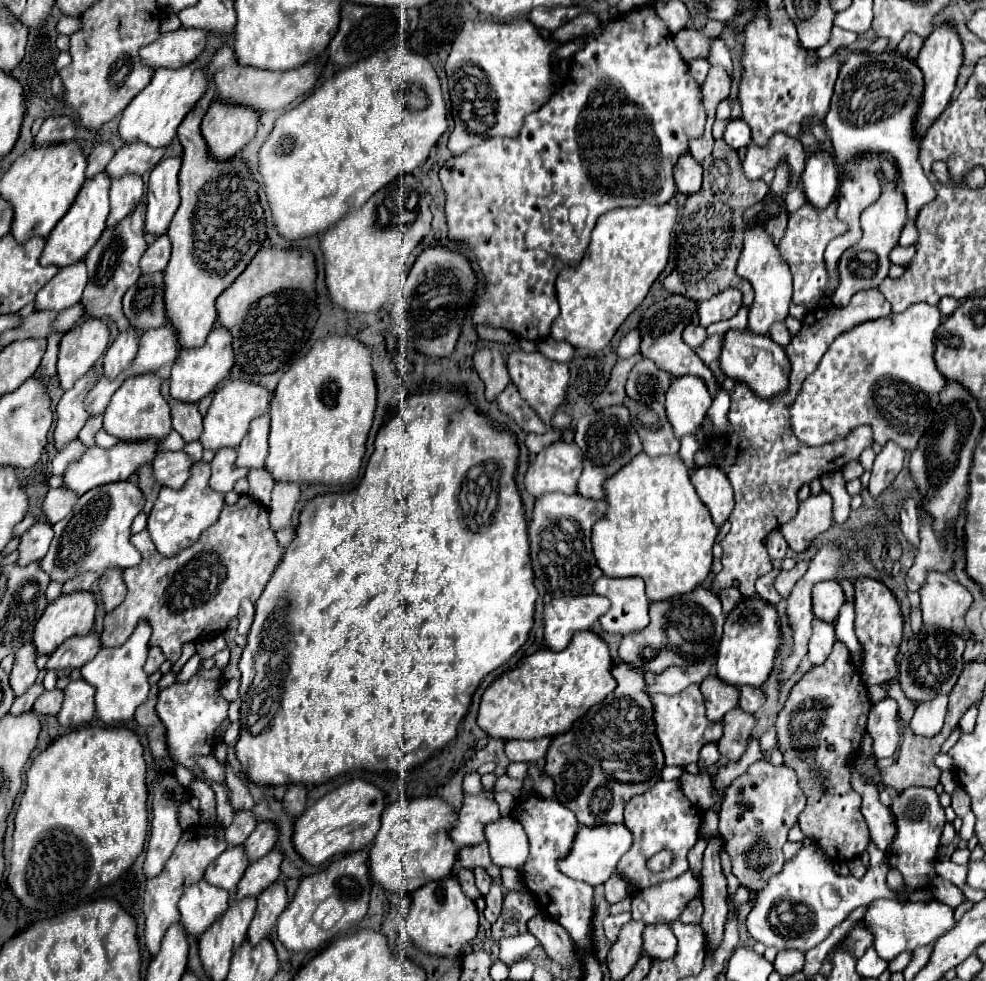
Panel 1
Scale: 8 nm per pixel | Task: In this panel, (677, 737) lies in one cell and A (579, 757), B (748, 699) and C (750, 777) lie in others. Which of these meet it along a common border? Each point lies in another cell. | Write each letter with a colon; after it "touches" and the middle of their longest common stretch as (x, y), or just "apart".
A: touches (656, 731)
B: apart
C: apart

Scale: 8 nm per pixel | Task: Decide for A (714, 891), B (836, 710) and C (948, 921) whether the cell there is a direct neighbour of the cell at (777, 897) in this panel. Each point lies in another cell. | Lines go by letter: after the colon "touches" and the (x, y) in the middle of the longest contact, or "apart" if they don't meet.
A: apart
B: touches (825, 852)
C: touches (879, 898)

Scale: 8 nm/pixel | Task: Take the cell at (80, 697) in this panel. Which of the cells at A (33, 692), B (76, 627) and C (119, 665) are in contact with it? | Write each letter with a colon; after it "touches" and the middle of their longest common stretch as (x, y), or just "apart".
A: apart
B: apart
C: touches (94, 693)

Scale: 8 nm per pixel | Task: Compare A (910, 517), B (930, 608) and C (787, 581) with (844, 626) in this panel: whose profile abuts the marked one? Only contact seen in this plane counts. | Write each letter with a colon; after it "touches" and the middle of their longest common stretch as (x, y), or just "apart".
A: apart
B: apart
C: apart

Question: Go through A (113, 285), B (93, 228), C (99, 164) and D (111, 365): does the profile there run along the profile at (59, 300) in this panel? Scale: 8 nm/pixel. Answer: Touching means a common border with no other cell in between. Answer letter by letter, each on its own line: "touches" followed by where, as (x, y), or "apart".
A: touches (87, 279)
B: touches (70, 263)
C: apart
D: apart

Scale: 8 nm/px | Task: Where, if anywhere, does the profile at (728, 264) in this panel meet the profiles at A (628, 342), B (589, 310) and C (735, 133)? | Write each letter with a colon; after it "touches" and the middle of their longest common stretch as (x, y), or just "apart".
A: apart
B: touches (674, 226)
C: touches (729, 144)

